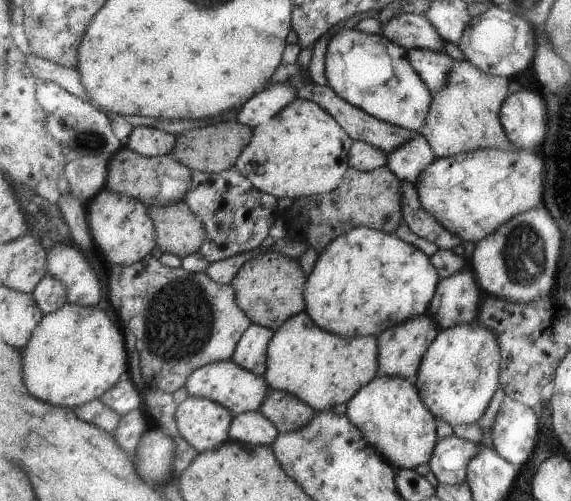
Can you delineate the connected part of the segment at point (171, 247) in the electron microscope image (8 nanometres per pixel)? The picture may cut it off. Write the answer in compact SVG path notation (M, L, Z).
M186 200L148 209L156 224L158 247L163 252L182 259L199 251L207 240L203 221L197 218Z

